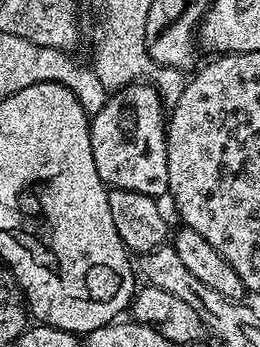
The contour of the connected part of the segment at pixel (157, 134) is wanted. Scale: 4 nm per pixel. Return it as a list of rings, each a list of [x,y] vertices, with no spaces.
[[[163,99],[158,101],[158,120],[154,122],[152,110],[146,110],[140,114],[142,126],[138,122],[138,138],[136,138],[136,128],[124,130],[124,140],[122,140],[122,130],[116,134],[112,132],[112,104],[106,102],[102,110],[98,110],[90,120],[92,133],[90,142],[92,143],[92,153],[94,154],[94,166],[102,178],[102,182],[109,188],[121,188],[122,190],[134,190],[138,194],[146,194],[157,198],[168,196],[168,183],[170,174],[168,173],[168,163],[166,154],[168,153],[168,134],[166,131],[166,104]]]

